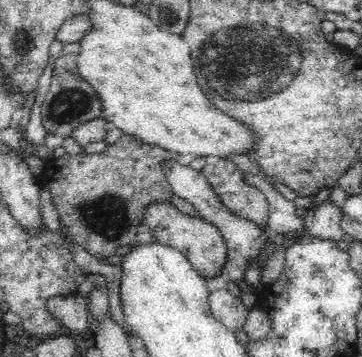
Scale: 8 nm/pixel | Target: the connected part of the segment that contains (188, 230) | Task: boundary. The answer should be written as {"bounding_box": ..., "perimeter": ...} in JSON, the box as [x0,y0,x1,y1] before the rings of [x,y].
{"bounding_box":[143,203,228,279],"perimeter":[[[156,203],[148,207],[143,222],[150,226],[153,237],[163,245],[178,250],[184,254],[192,268],[204,279],[218,279],[221,270],[227,263],[228,248],[223,235],[217,227],[210,227],[208,223],[197,215],[189,216],[169,203]]]}

